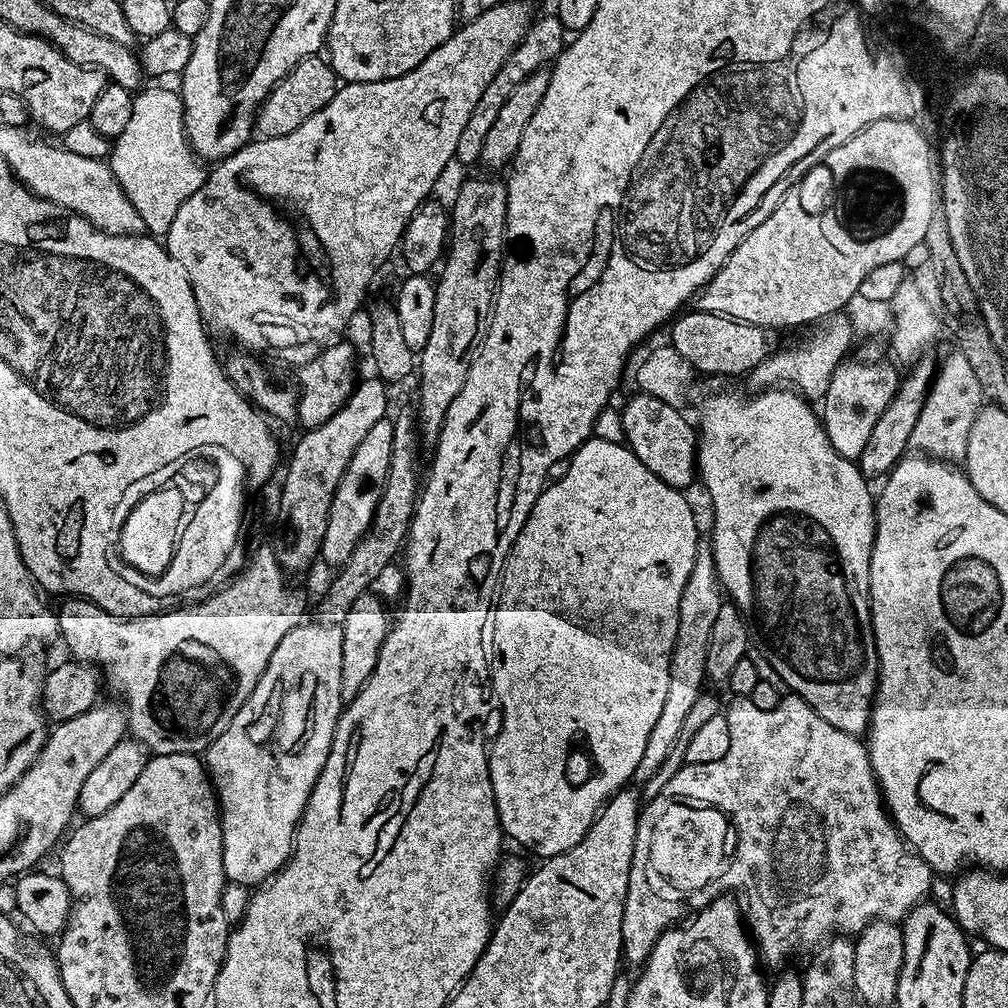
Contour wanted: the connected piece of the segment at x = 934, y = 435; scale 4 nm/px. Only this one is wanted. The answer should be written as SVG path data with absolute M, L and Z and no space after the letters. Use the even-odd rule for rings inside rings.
M941 363L928 390L921 413L918 414L913 433L909 436L911 447L929 458L945 462L963 461L970 430L985 404L984 391L982 386L978 386L978 377L969 364Z

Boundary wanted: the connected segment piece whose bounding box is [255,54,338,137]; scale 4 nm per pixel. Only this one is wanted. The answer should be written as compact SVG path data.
M323 55L307 56L282 82L278 82L272 88L270 95L260 104L260 111L256 113L255 131L261 137L281 136L290 134L290 130L298 130L306 118L318 114L330 98L334 98L338 87L338 77L331 64Z

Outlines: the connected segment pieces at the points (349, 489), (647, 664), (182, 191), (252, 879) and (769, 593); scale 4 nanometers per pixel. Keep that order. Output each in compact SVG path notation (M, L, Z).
M386 418L382 422L377 422L354 450L354 458L350 458L350 466L346 466L346 474L342 474L338 482L334 502L330 502L326 534L320 543L319 559L321 561L343 566L350 558L351 552L358 546L359 540L371 527L390 466L391 443L394 441L392 427L391 419Z
M589 438L572 453L566 474L562 474L560 480L552 480L537 498L536 506L530 510L527 522L504 561L498 599L490 616L490 688L500 699L504 721L496 741L491 741L488 769L503 835L517 840L539 858L557 856L582 842L600 809L635 777L646 738L650 738L650 730L654 730L654 722L658 722L658 714L662 714L662 706L666 706L666 684L670 682L680 603L690 570L696 565L696 543L700 540L696 520L688 516L692 508L684 495L681 489L671 488L662 478L651 475L631 448Z
M150 86L141 89L132 100L129 124L122 134L113 141L108 165L131 204L138 210L149 235L165 237L170 223L177 216L179 206L201 188L207 176L207 169L200 158L192 153L184 128L184 104L175 89Z
M301 622L294 630L278 642L278 650L270 658L262 678L258 678L258 686L246 698L242 710L234 714L230 726L209 746L207 752L203 753L202 759L207 767L212 786L216 790L216 799L220 805L220 825L222 826L222 866L224 867L224 879L227 883L238 883L248 888L255 889L265 880L275 876L284 863L292 856L292 850L296 843L296 828L300 825L300 819L304 816L304 807L318 782L318 774L330 754L330 746L334 738L336 723L342 711L340 699L340 687L342 686L342 630L334 625L326 625L315 622Z
M784 386L757 391L749 400L736 392L720 392L710 397L700 412L700 424L698 420L698 480L704 483L712 499L710 551L716 563L716 578L727 599L748 621L751 635L755 639L757 636L762 654L774 666L790 693L806 701L818 715L830 722L830 726L838 726L838 730L851 736L863 737L872 718L872 701L880 679L876 639L872 633L872 606L868 602L870 558L876 533L876 502L874 492L868 489L869 481L853 461L834 450L817 409L815 412L812 408L815 407L799 392Z

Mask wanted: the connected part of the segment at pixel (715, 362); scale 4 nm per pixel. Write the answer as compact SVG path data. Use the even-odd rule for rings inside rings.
M685 311L671 321L670 347L678 350L678 354L682 354L682 358L686 358L686 362L690 362L697 373L709 372L712 376L743 377L768 359L769 333L765 329L713 312L691 311Z

